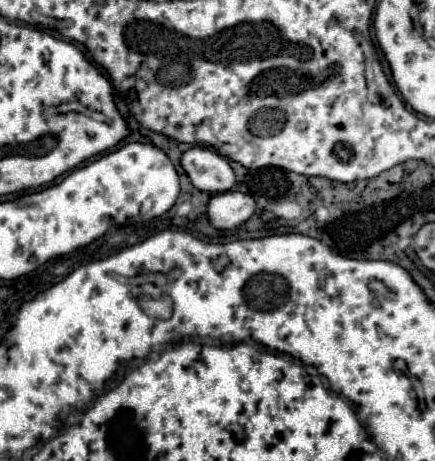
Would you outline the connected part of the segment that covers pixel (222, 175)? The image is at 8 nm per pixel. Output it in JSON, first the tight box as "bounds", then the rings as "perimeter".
{"bounds":[181,146,235,194],"perimeter":[[[195,146],[183,154],[181,164],[193,186],[199,190],[219,194],[235,186],[235,174],[229,166],[229,160],[217,154],[213,148]]]}

